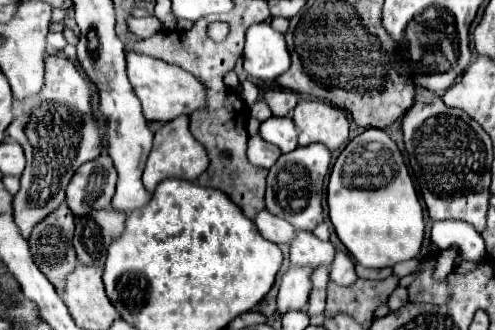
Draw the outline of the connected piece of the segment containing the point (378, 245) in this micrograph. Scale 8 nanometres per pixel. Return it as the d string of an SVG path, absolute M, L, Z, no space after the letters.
M366 128L336 158L328 182L330 220L352 258L366 268L386 268L418 258L424 214L398 146L384 130Z

